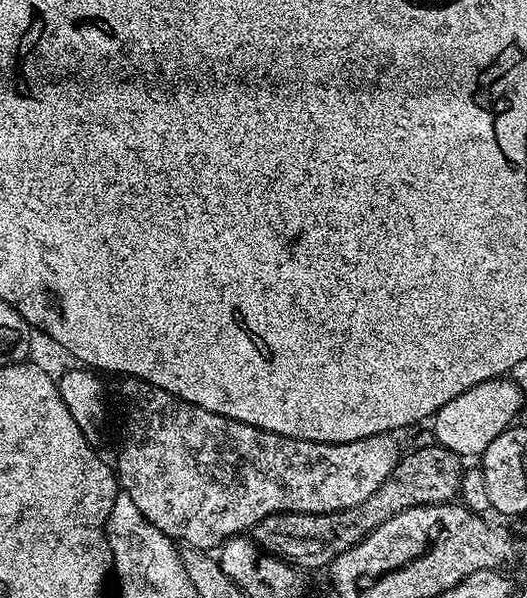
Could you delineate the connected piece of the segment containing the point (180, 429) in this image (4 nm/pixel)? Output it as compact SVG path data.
M125 377L122 385L117 389L117 397L121 400L121 421L125 424L125 442L117 453L115 460L115 472L120 488L131 495L135 507L143 511L143 519L147 523L155 523L163 535L167 535L175 543L190 549L204 549L206 551L216 550L218 547L230 541L238 535L245 535L258 525L267 515L276 513L334 513L344 509L354 509L363 499L371 499L379 487L383 487L383 479L391 475L391 471L397 466L399 452L397 453L396 436L380 433L367 439L359 439L351 443L323 443L322 441L308 441L307 439L295 439L287 435L272 433L259 427L251 427L247 423L239 423L235 419L227 419L223 415L215 415L215 411L207 411L198 405L187 403L151 383L141 381L138 377Z

